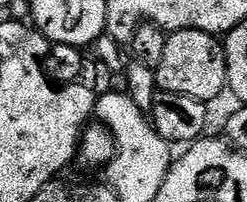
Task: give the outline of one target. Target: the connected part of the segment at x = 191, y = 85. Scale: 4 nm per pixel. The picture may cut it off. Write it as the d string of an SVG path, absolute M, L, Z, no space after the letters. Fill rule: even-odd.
M176 29L165 43L165 52L155 71L155 84L162 92L189 95L204 103L212 103L222 95L227 84L227 50L222 40L196 29Z

